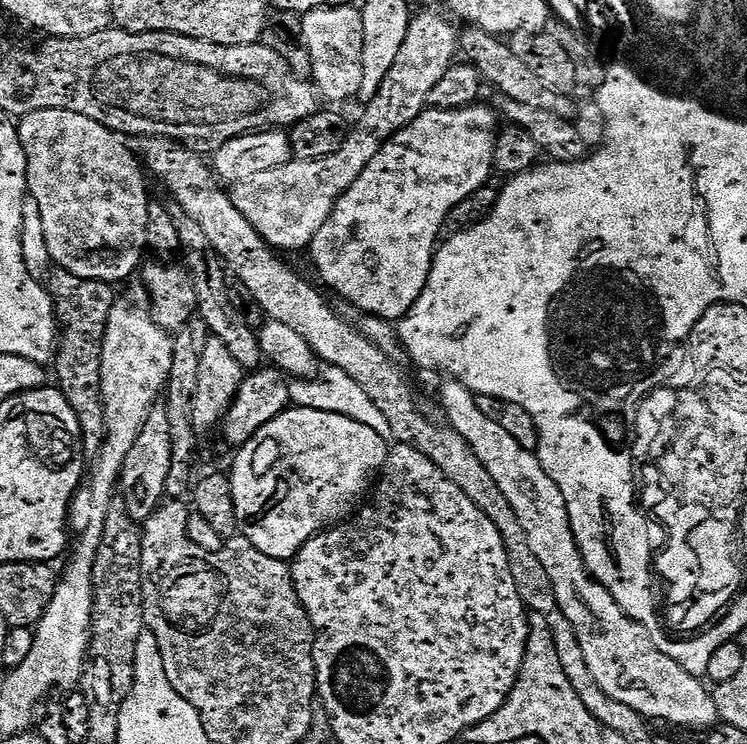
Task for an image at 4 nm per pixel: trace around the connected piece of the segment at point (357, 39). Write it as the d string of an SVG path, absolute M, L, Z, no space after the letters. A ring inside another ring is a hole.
M340 3L336 8L315 8L312 12L303 13L302 34L304 45L310 54L312 71L310 79L317 92L325 101L348 100L357 95L362 86L362 52L363 52L363 14L359 7L347 8L347 3Z

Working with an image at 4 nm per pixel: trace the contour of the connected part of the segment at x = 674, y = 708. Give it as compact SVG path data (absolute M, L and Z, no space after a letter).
M448 384L440 388L440 400L448 415L447 423L466 438L470 450L478 454L478 462L490 470L490 478L494 478L494 482L498 482L498 490L506 494L506 502L514 506L518 522L522 522L526 529L530 550L534 550L538 562L542 562L550 577L550 586L554 586L554 598L558 598L562 614L570 618L570 626L574 626L574 634L578 634L582 655L586 657L586 666L590 666L590 674L594 674L594 682L598 682L614 702L622 702L622 706L638 710L638 714L649 722L665 720L668 724L681 724L684 728L715 728L720 715L715 695L704 689L705 681L678 666L674 658L662 654L662 650L654 646L650 634L646 634L646 626L627 616L622 606L618 606L616 599L584 565L584 554L571 529L566 498L562 498L562 490L558 490L554 478L546 474L539 455L523 449L503 429L499 419L492 417L491 420L480 409L481 401L470 389Z

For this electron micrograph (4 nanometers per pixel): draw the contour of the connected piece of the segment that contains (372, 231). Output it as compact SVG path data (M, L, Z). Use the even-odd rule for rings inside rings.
M477 102L470 108L446 110L445 112L437 108L428 108L421 112L418 118L414 118L414 122L410 122L410 126L406 126L402 130L395 132L382 146L382 150L378 150L378 154L374 154L374 158L370 158L370 166L366 166L366 170L362 170L362 174L358 174L358 178L342 194L342 198L338 198L338 202L334 206L330 218L324 223L322 230L318 230L318 234L314 234L310 245L312 264L316 267L317 274L320 275L321 281L319 280L319 283L329 293L331 293L330 291L337 292L341 296L339 298L341 301L351 304L353 308L357 308L360 312L369 312L371 316L377 316L383 320L393 322L400 321L412 309L414 302L418 302L418 298L426 286L428 275L432 269L432 257L436 255L438 241L441 239L440 231L443 230L444 223L447 222L452 208L458 207L463 200L470 199L487 182L488 175L493 175L494 172L496 138L498 135L498 123L496 124L496 120L498 121L498 116L492 108L491 110L483 108L482 105L483 103Z

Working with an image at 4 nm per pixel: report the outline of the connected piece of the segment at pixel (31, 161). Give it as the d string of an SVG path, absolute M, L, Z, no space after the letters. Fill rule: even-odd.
M34 110L34 114L19 117L18 131L26 154L28 195L38 202L38 211L42 213L46 250L50 250L53 265L78 274L78 278L113 286L119 285L119 280L130 279L135 272L137 275L147 249L150 195L144 185L146 174L141 161L134 152L132 157L131 150L124 145L125 137L94 122L94 118L86 118L86 114L74 114L74 110Z

